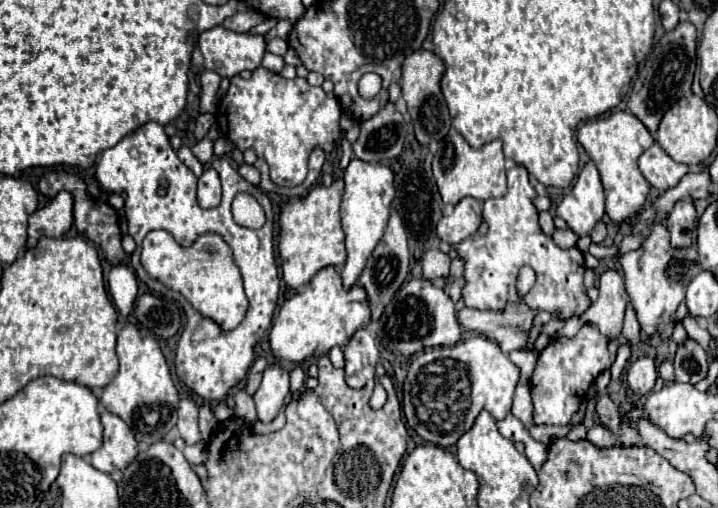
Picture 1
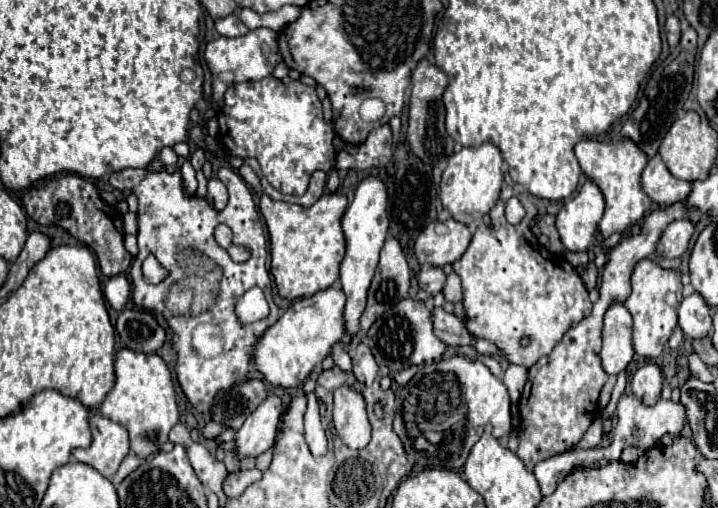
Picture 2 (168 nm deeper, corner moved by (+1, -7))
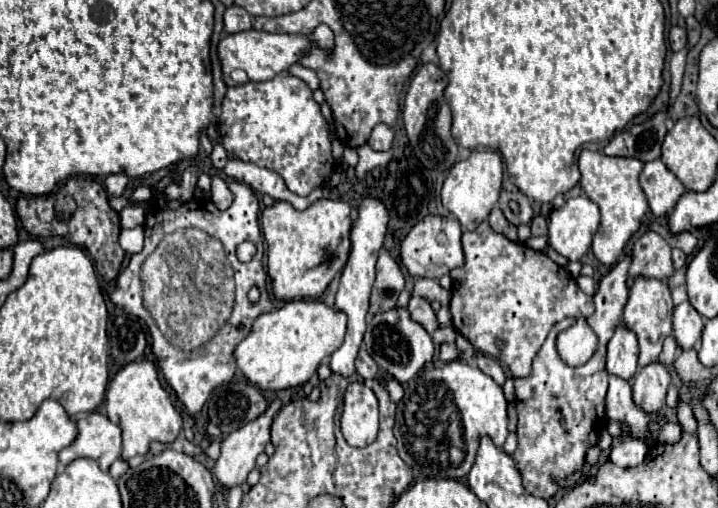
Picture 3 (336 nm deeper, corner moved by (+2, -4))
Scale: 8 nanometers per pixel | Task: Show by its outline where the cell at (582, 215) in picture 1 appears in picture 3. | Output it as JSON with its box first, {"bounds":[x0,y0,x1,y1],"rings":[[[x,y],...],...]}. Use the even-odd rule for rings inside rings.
{"bounds":[549,197,599,261],"rings":[[[571,197],[549,215],[549,245],[569,261],[581,259],[599,227],[599,207],[587,197]]]}

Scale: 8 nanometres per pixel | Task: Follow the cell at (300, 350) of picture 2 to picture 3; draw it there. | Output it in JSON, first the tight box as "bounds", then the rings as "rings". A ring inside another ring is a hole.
{"bounds":[237,299,347,389],"rings":[[[295,299],[261,315],[251,333],[237,345],[237,367],[259,389],[289,389],[309,381],[319,363],[341,347],[347,315],[321,299]]]}

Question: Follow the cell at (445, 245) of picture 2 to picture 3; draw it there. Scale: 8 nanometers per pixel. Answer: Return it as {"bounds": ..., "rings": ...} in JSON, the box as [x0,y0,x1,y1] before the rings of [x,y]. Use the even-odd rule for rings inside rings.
{"bounds":[401,215,463,279],"rings":[[[427,215],[421,219],[409,235],[401,243],[401,261],[413,277],[431,277],[439,279],[455,267],[463,265],[463,249],[461,249],[461,225],[453,215]]]}

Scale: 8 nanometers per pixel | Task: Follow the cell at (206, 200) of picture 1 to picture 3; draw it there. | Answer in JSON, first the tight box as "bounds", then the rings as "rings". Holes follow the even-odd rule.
{"bounds":[211,175,233,209],"rings":[[[215,175],[211,181],[211,201],[215,203],[217,209],[227,209],[233,201],[233,195],[231,195],[225,179],[221,179],[219,175]]]}

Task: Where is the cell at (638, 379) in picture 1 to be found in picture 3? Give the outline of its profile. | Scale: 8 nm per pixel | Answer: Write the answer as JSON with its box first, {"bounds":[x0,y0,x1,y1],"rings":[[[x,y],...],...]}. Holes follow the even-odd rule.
{"bounds":[633,363,671,413],"rings":[[[649,363],[633,377],[633,401],[647,413],[657,413],[665,405],[671,375],[665,365]]]}

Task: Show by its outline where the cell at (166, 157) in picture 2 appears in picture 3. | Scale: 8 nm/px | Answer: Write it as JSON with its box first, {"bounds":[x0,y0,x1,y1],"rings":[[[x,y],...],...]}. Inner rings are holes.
{"bounds":[105,173,129,197],"rings":[[[119,173],[119,175],[107,175],[105,179],[105,189],[111,197],[119,197],[125,189],[125,185],[129,183],[129,177],[125,173]]]}

